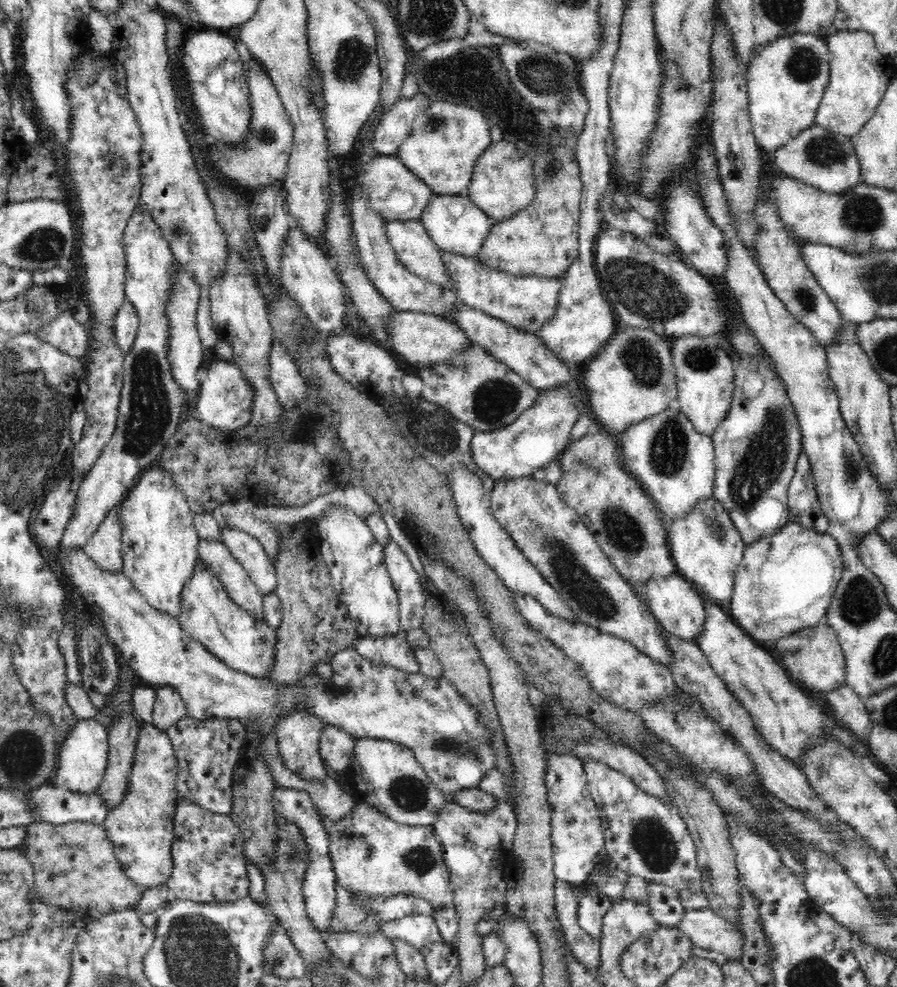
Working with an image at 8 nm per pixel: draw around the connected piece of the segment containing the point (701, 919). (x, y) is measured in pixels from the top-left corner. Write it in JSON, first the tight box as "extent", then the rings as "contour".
{"extent":[676,910,746,961],"contour":[[[690,910],[684,914],[684,918],[676,928],[690,938],[695,946],[724,953],[730,960],[739,961],[741,954],[744,953],[744,944],[746,944],[744,932],[736,929],[732,922],[728,922],[720,915],[712,913],[712,910]]]}

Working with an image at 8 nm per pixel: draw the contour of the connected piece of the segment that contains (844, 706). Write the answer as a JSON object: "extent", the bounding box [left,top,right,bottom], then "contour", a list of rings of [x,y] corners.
{"extent":[824,685,871,737],"contour":[[[840,685],[824,693],[827,708],[832,708],[833,716],[857,734],[866,737],[871,726],[871,718],[866,710],[865,700],[860,699],[848,685]]]}

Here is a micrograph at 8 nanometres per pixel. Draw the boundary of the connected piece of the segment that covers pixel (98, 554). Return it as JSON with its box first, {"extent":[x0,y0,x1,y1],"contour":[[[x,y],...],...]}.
{"extent":[82,508,124,572],"contour":[[[119,508],[110,509],[82,548],[99,568],[109,572],[124,572],[121,530]]]}

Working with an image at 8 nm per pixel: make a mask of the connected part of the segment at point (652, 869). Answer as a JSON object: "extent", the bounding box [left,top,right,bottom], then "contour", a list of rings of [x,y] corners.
{"extent":[582,759,703,890],"contour":[[[586,759],[582,763],[587,787],[598,807],[607,856],[614,866],[628,875],[672,886],[676,890],[703,890],[697,848],[677,806],[646,794],[630,777],[602,762]]]}

